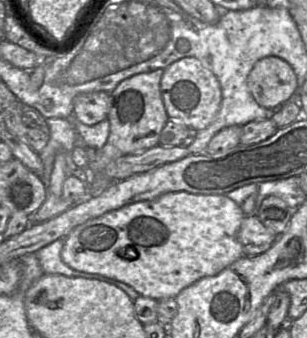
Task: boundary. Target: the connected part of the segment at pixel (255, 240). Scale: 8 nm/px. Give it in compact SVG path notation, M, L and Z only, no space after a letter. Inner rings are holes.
M245 216L238 232L238 240L246 256L265 253L278 238L279 236L266 228L257 216Z

